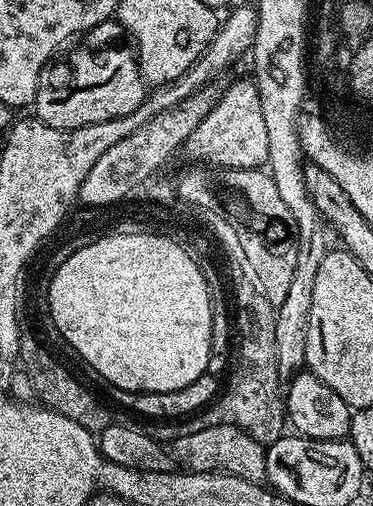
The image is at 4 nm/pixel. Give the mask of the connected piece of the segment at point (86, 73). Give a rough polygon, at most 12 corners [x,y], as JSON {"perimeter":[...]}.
{"perimeter":[[131,47],[76,48],[40,71],[35,119],[58,130],[144,103]]}

